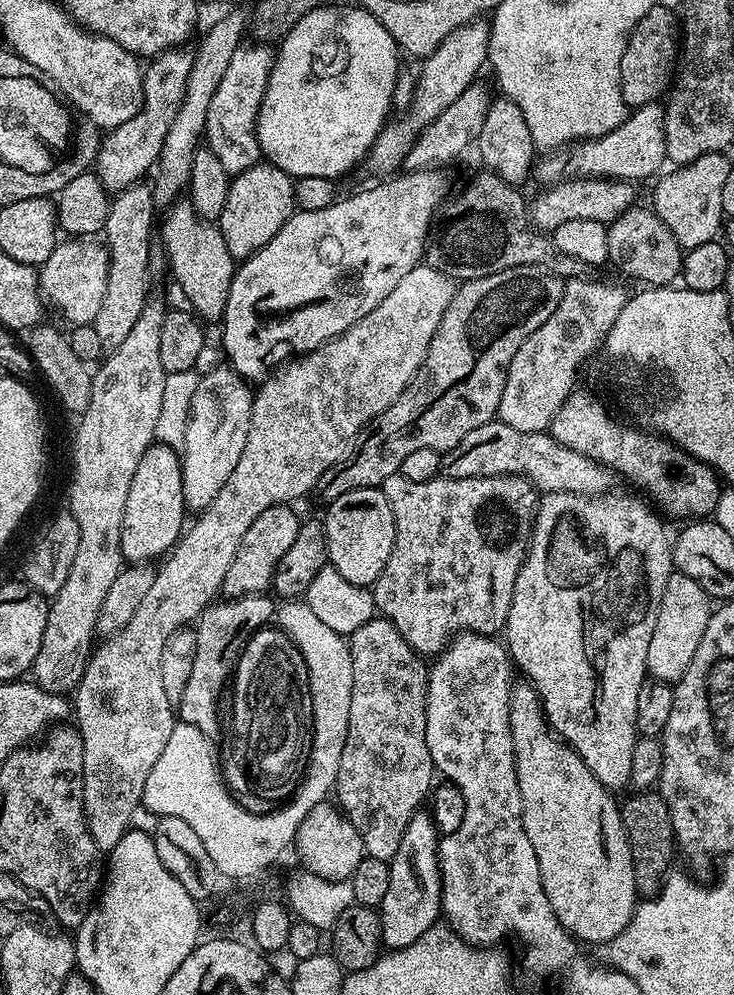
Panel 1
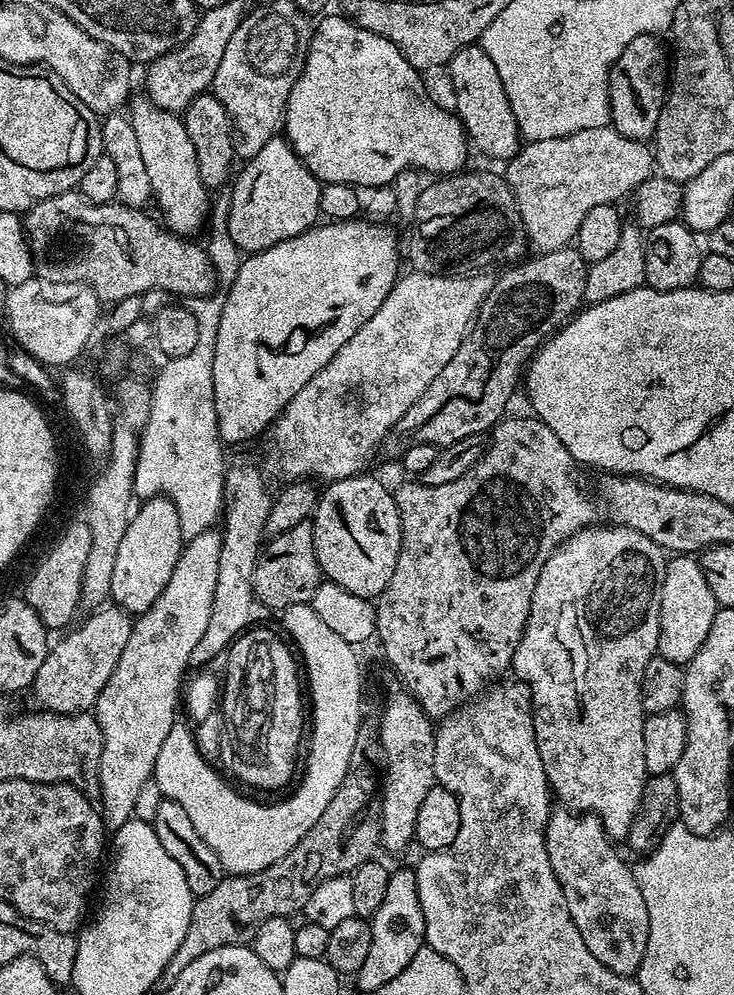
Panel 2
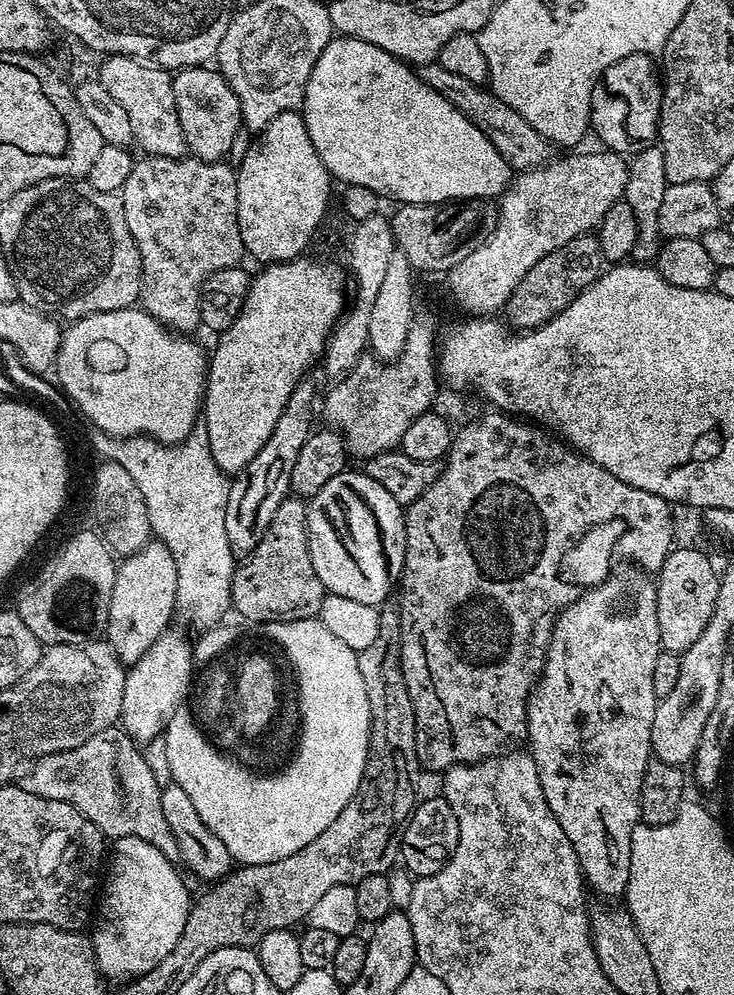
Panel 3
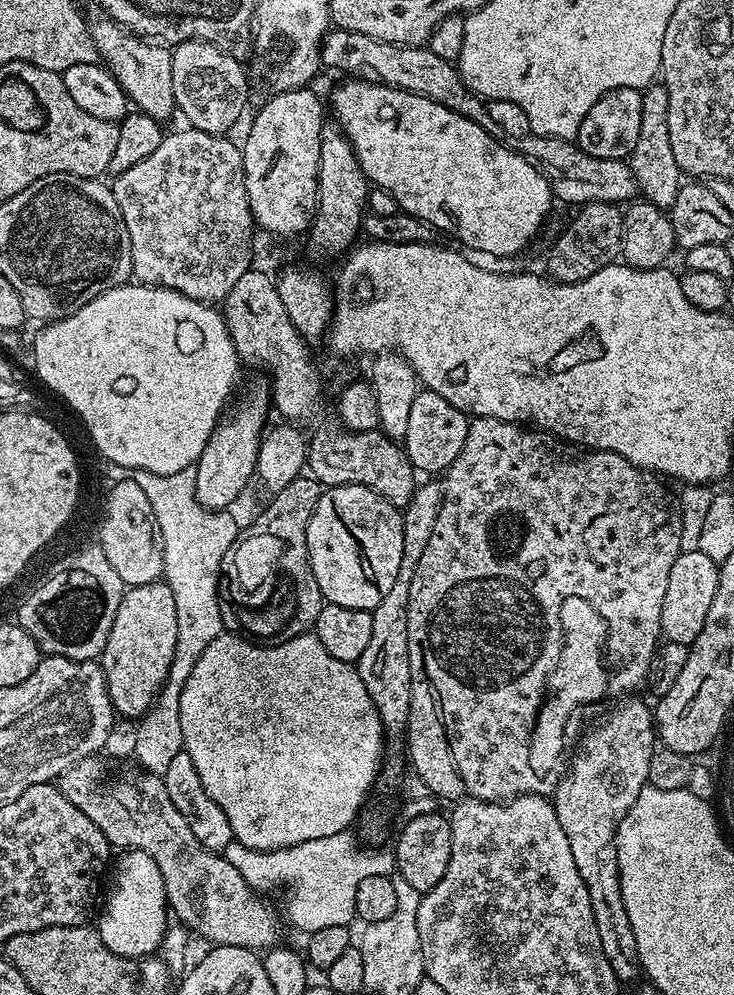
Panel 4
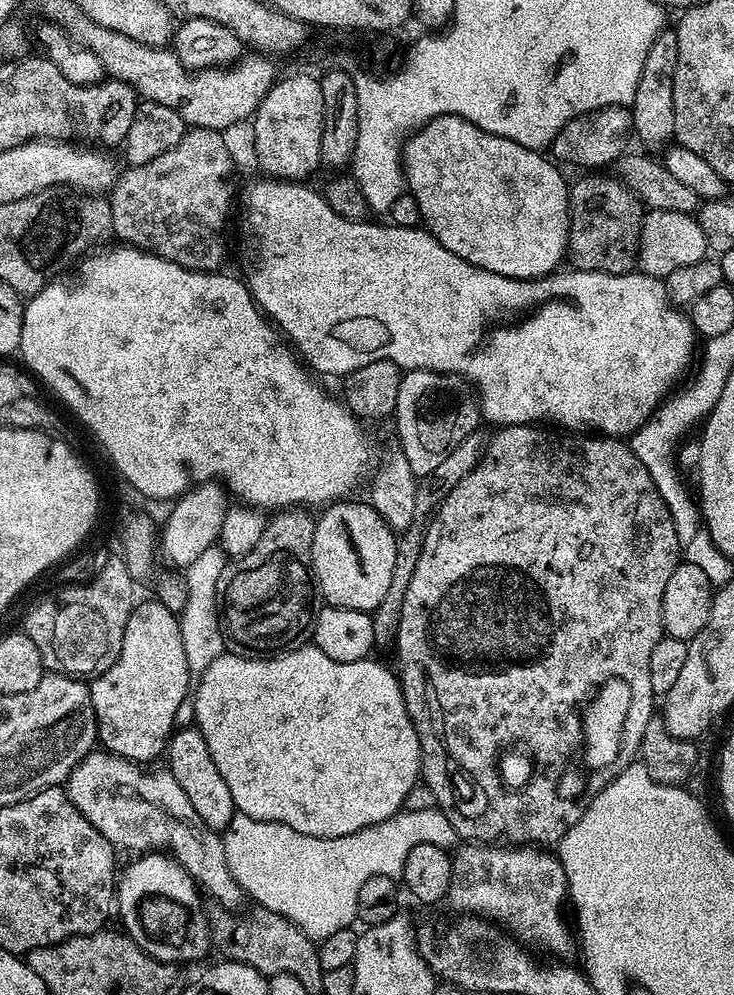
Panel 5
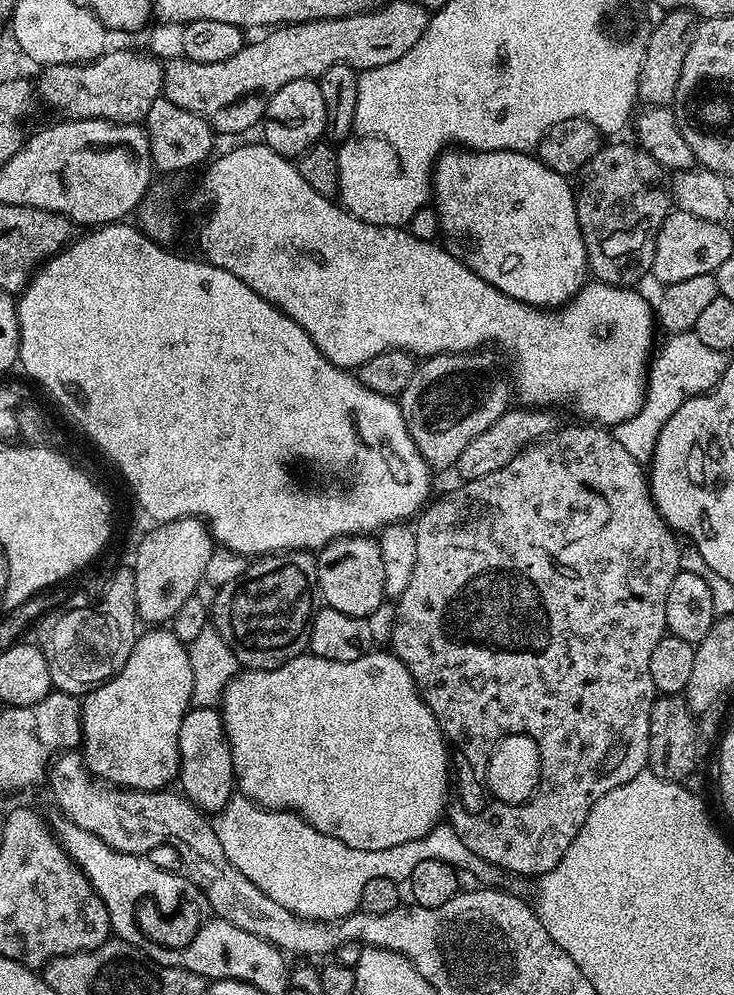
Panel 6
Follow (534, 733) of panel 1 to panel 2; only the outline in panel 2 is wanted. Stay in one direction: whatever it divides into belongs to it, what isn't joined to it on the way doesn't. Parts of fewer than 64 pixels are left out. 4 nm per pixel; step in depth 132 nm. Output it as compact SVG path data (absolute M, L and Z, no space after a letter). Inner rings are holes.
M563 806L557 807L548 817L544 837L546 854L550 854L550 866L562 886L562 894L566 894L566 910L570 910L574 926L578 926L582 942L586 942L590 954L594 954L602 966L620 976L632 976L640 969L650 934L650 914L646 914L646 898L642 898L635 871L630 864L628 868L627 862L616 853L617 845L606 834L600 819L594 815L577 814Z

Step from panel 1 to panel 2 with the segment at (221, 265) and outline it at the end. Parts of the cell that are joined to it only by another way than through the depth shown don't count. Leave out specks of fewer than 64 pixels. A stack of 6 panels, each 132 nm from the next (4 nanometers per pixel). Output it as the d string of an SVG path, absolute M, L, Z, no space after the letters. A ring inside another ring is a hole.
M147 98L135 100L130 104L130 119L142 150L146 174L150 177L152 200L164 215L163 227L181 238L195 237L192 235L203 226L208 216L210 192L204 187L202 174L198 174L194 142L190 142L190 134L186 134L186 126L177 113L154 106Z

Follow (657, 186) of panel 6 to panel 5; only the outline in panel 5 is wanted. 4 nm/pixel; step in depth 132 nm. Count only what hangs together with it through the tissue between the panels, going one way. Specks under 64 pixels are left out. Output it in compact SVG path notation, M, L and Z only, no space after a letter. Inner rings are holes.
M584 174L577 184L571 185L568 202L568 250L566 260L578 272L609 272L615 276L624 276L633 271L638 264L640 250L640 227L644 221L645 207L625 184L615 175Z

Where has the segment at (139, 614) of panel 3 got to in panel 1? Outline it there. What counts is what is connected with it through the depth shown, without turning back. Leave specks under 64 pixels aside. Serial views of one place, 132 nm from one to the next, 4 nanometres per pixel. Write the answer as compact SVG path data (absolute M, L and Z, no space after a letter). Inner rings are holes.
M153 442L146 454L142 454L138 470L134 470L134 482L130 482L130 494L126 498L126 510L122 514L120 545L125 561L129 565L156 562L171 552L186 528L184 512L186 513L186 505L181 453L169 444Z

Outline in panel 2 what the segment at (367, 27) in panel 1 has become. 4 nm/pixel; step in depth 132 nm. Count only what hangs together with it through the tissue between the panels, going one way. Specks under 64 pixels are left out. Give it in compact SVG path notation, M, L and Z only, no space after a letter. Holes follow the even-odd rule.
M339 15L328 16L320 25L318 23L315 25L312 40L308 44L308 56L304 59L304 68L300 71L300 77L294 82L294 86L290 90L290 98L286 102L282 132L291 148L300 155L301 162L315 174L317 180L324 184L350 184L357 190L371 190L391 185L395 176L407 168L420 169L431 174L455 174L461 171L465 167L464 159L467 158L468 152L470 153L470 141L460 117L449 109L448 113L446 109L439 108L428 97L428 92L424 89L424 80L420 77L423 75L417 68L410 66L410 62L404 57L402 50L398 50L398 46L394 46L394 42L382 38L382 34L374 34L370 30L358 26L348 19L347 15Z

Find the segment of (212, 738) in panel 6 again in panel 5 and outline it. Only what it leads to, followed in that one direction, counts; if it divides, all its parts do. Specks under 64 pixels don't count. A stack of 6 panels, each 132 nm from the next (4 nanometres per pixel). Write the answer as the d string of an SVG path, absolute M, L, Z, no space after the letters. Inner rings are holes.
M176 728L168 741L167 756L167 771L172 772L178 786L186 790L186 798L190 798L190 806L194 806L198 818L215 832L223 833L237 815L237 810L234 798L230 798L230 789L226 787L222 774L218 774L218 766L214 766L214 758L210 758L210 746L206 746L206 738L202 738L199 728Z

